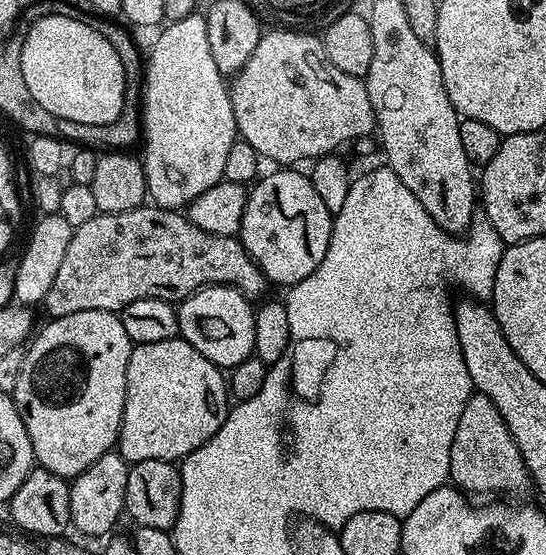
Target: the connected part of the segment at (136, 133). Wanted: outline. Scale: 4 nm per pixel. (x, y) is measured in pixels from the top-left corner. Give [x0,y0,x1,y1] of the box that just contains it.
[56,20,144,152]

